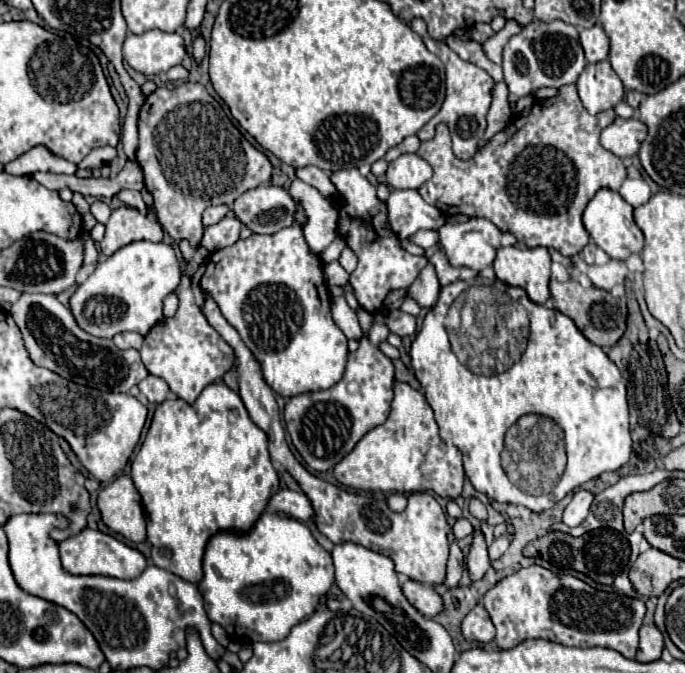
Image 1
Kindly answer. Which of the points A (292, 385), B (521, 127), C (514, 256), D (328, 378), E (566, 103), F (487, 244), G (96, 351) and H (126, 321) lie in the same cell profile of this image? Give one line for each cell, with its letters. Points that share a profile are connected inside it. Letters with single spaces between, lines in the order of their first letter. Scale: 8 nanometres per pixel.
A D
B E
C
F
G
H

